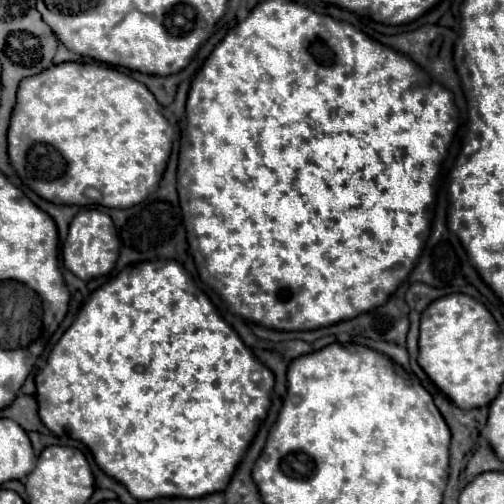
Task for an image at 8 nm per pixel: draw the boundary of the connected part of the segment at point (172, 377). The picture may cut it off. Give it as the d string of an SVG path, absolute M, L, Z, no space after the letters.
M144 261L138 265L128 265L122 269L112 281L106 282L92 292L90 301L80 309L76 321L70 329L60 337L54 345L47 364L35 377L36 399L40 405L40 419L42 423L56 435L70 435L72 439L82 441L92 453L96 465L110 475L112 479L120 481L132 497L140 501L156 499L156 497L204 497L210 493L224 491L230 483L232 473L236 471L244 451L252 443L260 423L266 419L270 407L270 393L274 387L274 375L266 365L262 365L252 351L242 343L238 333L216 313L210 299L196 287L192 277L186 269L176 261Z

